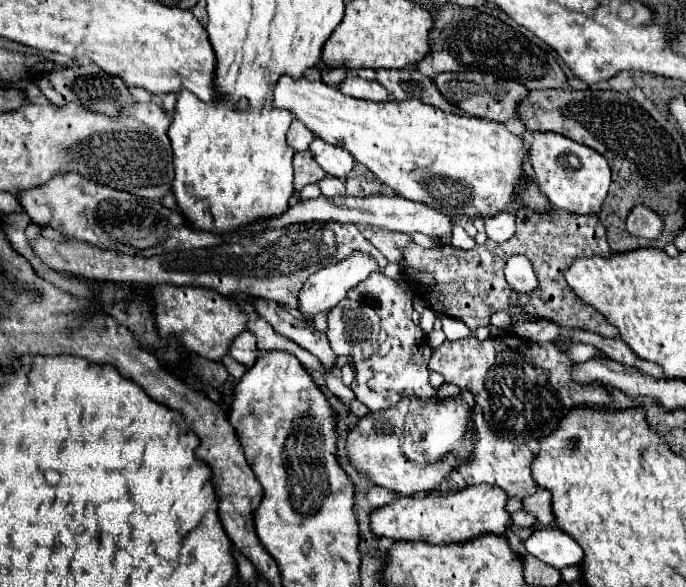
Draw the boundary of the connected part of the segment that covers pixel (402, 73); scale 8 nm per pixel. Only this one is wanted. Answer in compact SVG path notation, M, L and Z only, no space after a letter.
M379 69L377 71L377 81L391 93L393 99L421 99L441 111L447 113L461 113L455 105L451 105L441 91L437 89L435 81L431 77L421 75L419 71L411 69Z

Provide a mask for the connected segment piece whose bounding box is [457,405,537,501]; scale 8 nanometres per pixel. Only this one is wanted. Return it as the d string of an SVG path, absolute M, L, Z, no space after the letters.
M475 405L473 411L473 427L475 427L475 439L473 439L473 453L465 463L459 463L457 471L461 477L467 481L467 485L476 485L481 482L501 487L509 499L525 499L527 495L533 495L537 489L537 483L531 477L531 463L533 463L533 453L525 445L513 445L513 443L503 443L499 441L493 431L489 431L489 425L485 423L481 409Z

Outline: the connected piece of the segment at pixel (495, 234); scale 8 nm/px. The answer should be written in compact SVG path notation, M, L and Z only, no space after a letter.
M499 211L497 215L485 219L485 232L492 241L507 241L513 235L515 227L515 213L513 211Z

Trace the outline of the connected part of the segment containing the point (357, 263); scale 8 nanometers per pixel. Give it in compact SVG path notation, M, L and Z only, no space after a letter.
M353 253L349 259L343 259L337 265L331 265L331 267L325 267L325 269L313 273L299 291L297 311L303 315L305 323L311 323L319 313L329 315L331 309L345 297L349 287L355 287L361 279L367 279L369 273L373 273L373 271L381 271L373 259L367 259L367 255L361 255L361 253Z

